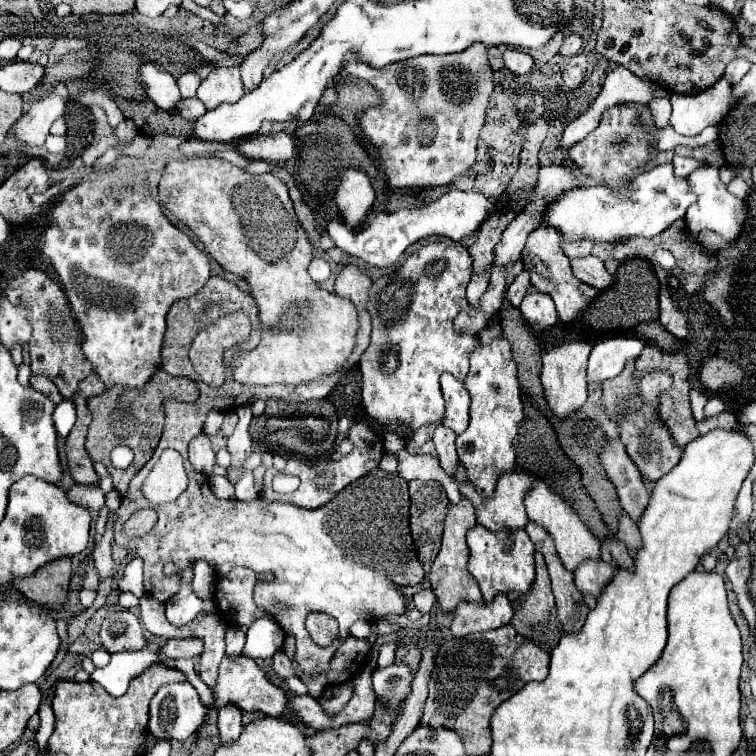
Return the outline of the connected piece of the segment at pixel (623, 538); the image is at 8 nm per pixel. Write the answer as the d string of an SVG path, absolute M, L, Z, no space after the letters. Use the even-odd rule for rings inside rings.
M626 513L620 519L620 527L618 527L616 537L618 537L620 543L624 543L628 547L628 551L632 555L640 549L640 531L638 531L638 525Z

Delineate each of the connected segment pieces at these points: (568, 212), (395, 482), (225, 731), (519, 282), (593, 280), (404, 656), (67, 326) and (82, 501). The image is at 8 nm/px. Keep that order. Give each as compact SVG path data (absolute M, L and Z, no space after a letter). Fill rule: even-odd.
M658 165L634 177L634 187L626 195L614 195L602 185L574 187L556 195L546 203L542 213L542 225L554 227L566 241L590 239L596 243L614 243L626 237L656 237L668 229L676 219L682 219L686 209L696 203L696 195L690 193L688 181L676 177L672 165Z
M210 277L210 281L204 285L204 289L200 293L196 293L190 299L182 299L176 301L168 313L168 329L164 335L164 345L162 345L162 369L170 375L176 377L188 377L194 383L198 383L200 389L200 397L194 403L180 403L180 401L172 401L166 399L162 403L164 407L164 415L166 415L166 423L164 423L164 433L162 439L152 455L152 459L140 469L140 473L136 473L136 477L130 481L128 493L122 499L120 509L116 511L116 515L110 515L114 519L114 539L118 545L124 545L132 555L140 555L144 557L144 587L146 593L156 597L160 603L166 603L172 595L176 595L178 591L178 583L180 583L180 571L184 567L188 567L192 561L196 559L206 559L218 577L224 577L232 567L250 567L256 573L274 573L274 581L272 583L258 583L254 587L254 601L258 607L268 609L274 613L276 621L282 625L284 631L292 631L296 635L296 663L304 673L316 673L316 671L326 671L330 669L330 659L336 653L338 645L348 639L350 635L350 627L356 621L372 621L372 619L386 619L392 615L402 615L406 613L408 605L404 603L404 595L400 591L400 587L404 585L414 585L420 583L424 579L424 569L418 561L416 555L416 547L414 547L414 539L410 535L410 555L408 555L408 515L410 515L410 499L408 499L408 483L404 479L400 479L396 473L386 473L382 469L370 471L368 475L360 477L358 481L354 481L352 485L344 487L334 499L332 503L326 503L320 509L308 511L308 509L300 509L288 503L272 503L270 509L264 513L260 499L254 499L250 503L244 501L236 501L236 499L228 499L222 501L218 499L210 487L208 487L208 479L206 475L200 475L198 471L194 471L194 467L190 465L188 457L188 443L192 437L196 437L203 430L204 419L208 415L208 411L212 409L220 409L220 411L228 411L234 407L240 407L248 401L254 399L282 399L282 401L308 401L310 393L302 393L302 385L300 387L290 387L290 385L270 385L270 387L256 387L256 385L242 385L238 381L234 381L232 377L228 377L228 381L214 389L208 387L202 381L196 381L196 371L192 367L192 361L188 357L188 349L192 345L192 339L196 337L198 331L202 331L204 327L208 327L210 323L214 323L218 317L236 313L236 311L244 311L244 291L240 291L234 283L222 279L222 277ZM164 449L176 449L180 451L180 455L184 457L184 465L188 469L188 489L180 495L180 499L170 501L170 503L148 503L148 499L142 495L142 483L148 477L148 471L152 469L152 465L156 463L156 459L160 457L160 451ZM138 509L154 509L158 513L158 521L152 527L150 533L146 533L140 539L126 539L124 537L124 523L128 521L128 517L138 511ZM172 561L176 565L176 573L172 577L164 575L162 567ZM276 601L282 603L282 607L276 607ZM312 611L322 611L330 617L336 617L338 627L340 627L340 635L338 639L332 643L332 647L320 647L316 645L308 631L306 631L306 617Z
M226 705L218 709L218 731L220 731L220 743L230 745L234 743L242 733L242 713L236 711L234 705Z
M524 269L524 271L514 279L514 283L510 283L508 289L506 289L506 295L508 295L508 299L510 299L510 303L512 303L514 307L520 307L524 295L526 295L526 291L528 291L528 287L530 287L530 275L528 275L528 271Z
M592 255L584 259L572 259L572 271L580 281L596 289L606 289L614 283L614 275L610 275L604 263Z
M402 645L402 647L398 647L398 651L396 651L396 661L398 661L398 663L408 661L408 667L410 667L412 675L416 673L416 669L418 669L418 665L420 665L420 659L422 659L422 655L420 655L420 649L418 649L416 645Z
M26 269L22 275L14 277L6 285L4 293L14 305L24 305L30 309L32 337L28 341L28 353L32 371L50 377L54 385L60 389L62 397L72 399L72 395L78 389L78 383L92 371L92 363L82 353L80 329L76 325L66 293L54 279L50 279L40 269Z
M98 483L94 487L90 487L90 485L74 485L68 491L68 499L72 503L82 505L82 507L90 510L101 510L104 506L104 493L102 493Z

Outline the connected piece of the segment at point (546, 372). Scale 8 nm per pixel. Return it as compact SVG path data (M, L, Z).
M570 341L562 343L542 355L542 371L540 371L540 381L546 393L548 409L552 411L554 417L566 419L574 411L578 411L586 403L586 363L590 355L590 345L584 341Z

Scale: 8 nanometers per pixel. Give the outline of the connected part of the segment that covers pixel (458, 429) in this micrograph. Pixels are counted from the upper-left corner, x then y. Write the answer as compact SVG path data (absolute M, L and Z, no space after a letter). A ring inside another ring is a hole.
M442 373L440 383L442 383L444 399L446 399L446 417L444 417L442 425L450 427L456 435L460 435L468 427L470 395L468 395L464 383L454 379L450 373Z

